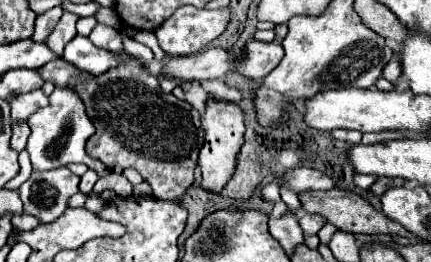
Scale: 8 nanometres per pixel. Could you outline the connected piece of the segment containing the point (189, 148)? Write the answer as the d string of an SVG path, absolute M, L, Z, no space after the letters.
M128 59L100 77L74 71L48 79L60 87L64 83L80 83L80 95L84 95L86 111L96 127L92 139L86 141L90 157L100 159L110 171L136 169L158 199L178 201L184 197L194 183L194 169L202 147L200 113L190 103L176 99L172 93L166 95L158 79L140 67L136 59Z

